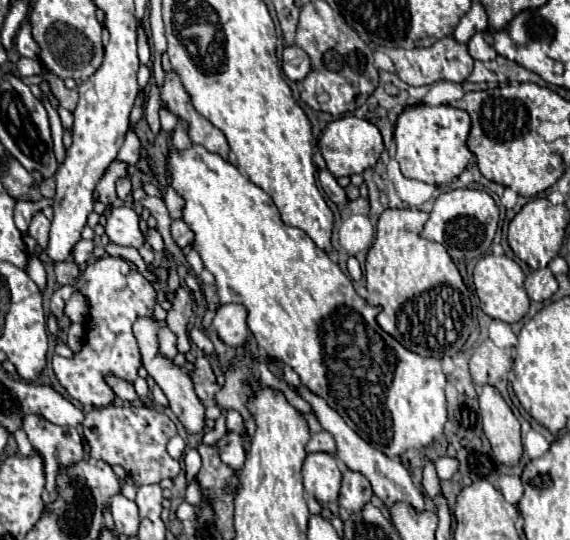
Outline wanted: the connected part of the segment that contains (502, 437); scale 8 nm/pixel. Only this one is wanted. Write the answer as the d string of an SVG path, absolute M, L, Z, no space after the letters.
M484 385L480 393L480 413L484 421L484 435L492 445L494 459L502 465L514 467L522 457L520 423L498 393L496 387Z

